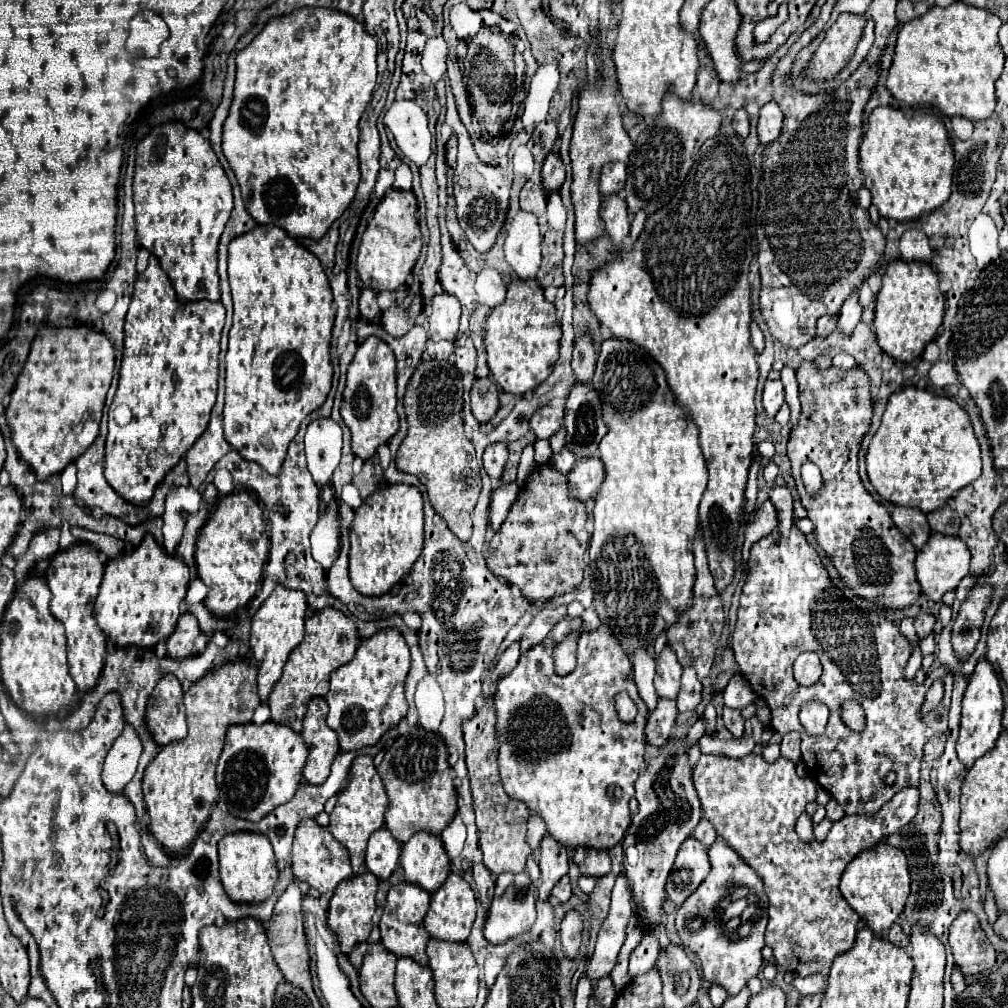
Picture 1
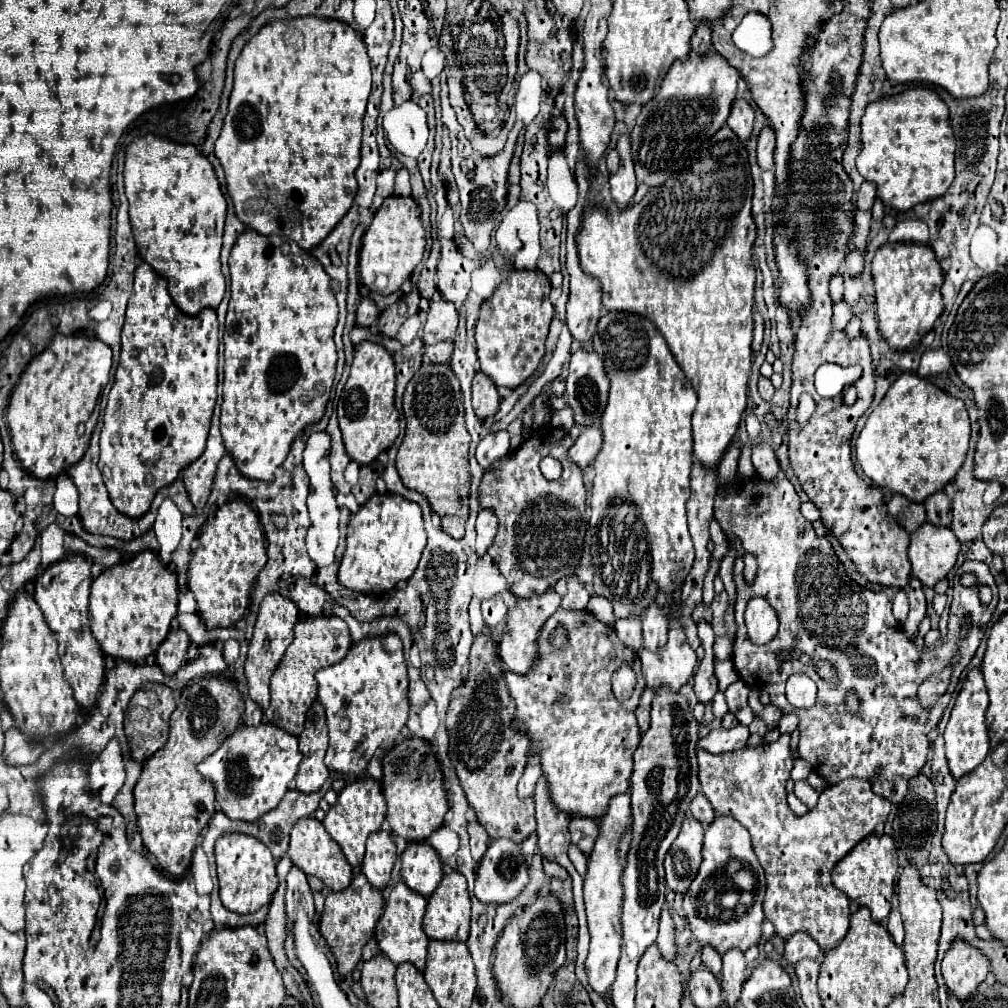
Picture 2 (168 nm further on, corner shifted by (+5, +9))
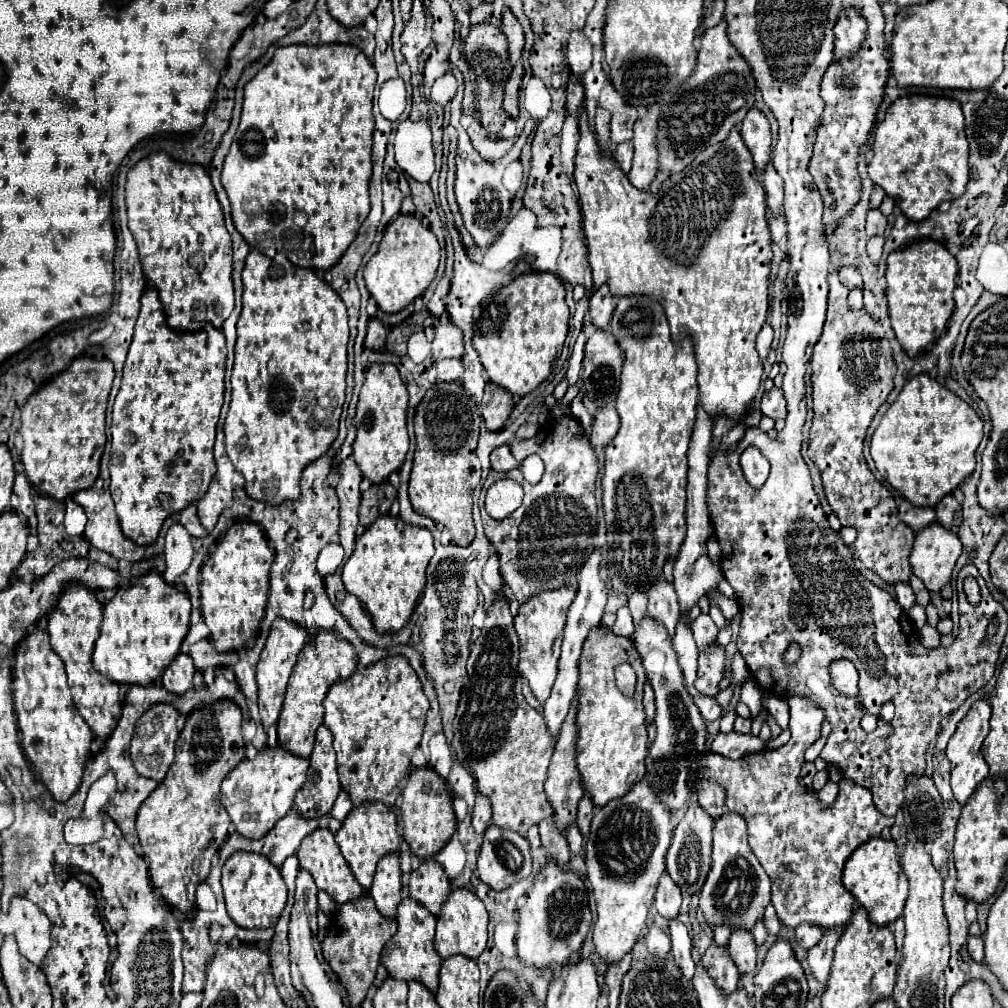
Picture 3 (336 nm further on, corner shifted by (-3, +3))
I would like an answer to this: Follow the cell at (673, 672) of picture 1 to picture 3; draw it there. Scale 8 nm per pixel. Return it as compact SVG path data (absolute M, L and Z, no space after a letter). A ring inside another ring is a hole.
M657 577L651 583L647 595L649 595L649 603L647 603L649 617L661 621L667 627L669 635L673 637L675 625L681 615L681 607L677 601L677 593L673 589L673 583L669 583L665 577Z

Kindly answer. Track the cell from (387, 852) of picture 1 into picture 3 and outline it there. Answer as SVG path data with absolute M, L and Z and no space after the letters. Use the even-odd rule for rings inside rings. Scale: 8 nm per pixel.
M397 853L385 855L377 863L377 873L371 887L371 897L377 905L377 909L383 913L385 919L397 917L397 907L401 903L401 869L399 869L399 857Z

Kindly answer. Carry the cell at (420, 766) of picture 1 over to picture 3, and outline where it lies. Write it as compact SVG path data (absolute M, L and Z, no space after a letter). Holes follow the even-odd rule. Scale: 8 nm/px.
M429 767L415 769L409 775L405 789L403 789L401 823L403 823L403 837L409 843L411 851L419 859L431 859L453 837L453 833L457 829L457 817L453 811L453 797L449 793L447 781L441 781L441 777L437 777L437 773L433 773Z

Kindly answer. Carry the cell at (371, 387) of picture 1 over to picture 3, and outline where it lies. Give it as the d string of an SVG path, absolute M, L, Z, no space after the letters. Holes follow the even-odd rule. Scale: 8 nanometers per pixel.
M371 365L363 383L363 389L359 393L359 405L357 405L357 439L353 445L355 461L371 483L385 483L393 471L399 471L407 449L409 449L409 437L405 429L405 417L407 417L407 387L401 381L395 365Z

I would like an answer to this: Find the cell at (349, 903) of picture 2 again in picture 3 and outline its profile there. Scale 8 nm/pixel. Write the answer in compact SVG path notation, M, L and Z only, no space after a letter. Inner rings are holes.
M363 895L361 899L339 905L335 923L323 941L323 957L333 969L333 973L337 975L339 983L347 989L351 1007L359 1007L367 997L373 985L373 979L377 975L381 949L393 937L395 931L397 931L395 921L381 917L381 913L375 907L375 901L369 895Z

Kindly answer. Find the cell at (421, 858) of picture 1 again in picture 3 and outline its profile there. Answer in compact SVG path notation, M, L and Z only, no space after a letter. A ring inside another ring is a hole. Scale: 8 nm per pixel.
M433 859L421 861L419 869L411 873L409 879L411 899L419 901L435 917L439 917L441 905L447 901L449 893L451 893L451 881L449 877L445 877L445 871L441 869L441 865L437 865L437 861Z

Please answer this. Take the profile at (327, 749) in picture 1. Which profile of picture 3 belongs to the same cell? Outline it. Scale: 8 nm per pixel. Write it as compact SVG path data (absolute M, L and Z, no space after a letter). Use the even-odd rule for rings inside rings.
M325 725L317 729L317 739L313 753L309 757L307 783L295 797L295 809L303 819L319 819L329 815L337 795L341 793L341 785L337 781L335 771L335 753L333 753L333 737Z

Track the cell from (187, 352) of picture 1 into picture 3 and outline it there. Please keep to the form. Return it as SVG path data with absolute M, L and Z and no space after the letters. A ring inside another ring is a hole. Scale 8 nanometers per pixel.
M149 287L143 293L143 297L141 297L141 313L139 313L137 325L135 325L135 335L133 335L133 345L129 349L129 357L127 357L127 363L125 363L125 369L123 369L121 389L119 389L115 405L113 405L113 423L111 423L113 437L111 437L111 463L109 463L109 473L111 473L109 487L111 487L111 497L115 501L115 509L117 509L117 515L119 515L119 521L121 521L121 529L123 529L125 537L131 539L137 545L155 543L163 521L167 517L171 517L171 515L165 515L165 513L177 513L177 511L189 507L191 503L199 501L205 495L205 489L209 487L209 483L211 483L211 479L213 479L213 475L217 471L215 459L213 459L213 443L215 443L215 427L217 427L217 421L219 421L219 411L221 411L221 405L223 405L225 357L227 357L225 337L223 337L223 333L219 329L213 329L211 325L207 325L201 333L177 333L177 331L171 331L167 327L165 311L161 309L161 301L157 297L157 291L153 287Z

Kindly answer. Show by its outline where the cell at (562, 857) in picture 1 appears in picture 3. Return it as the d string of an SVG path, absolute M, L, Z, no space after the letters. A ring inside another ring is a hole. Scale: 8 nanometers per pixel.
M577 695L571 701L569 713L561 725L561 733L559 733L559 741L555 747L555 753L551 757L551 765L549 765L549 779L545 783L545 791L547 797L555 809L555 821L557 827L561 831L567 831L569 823L575 821L575 813L577 813L577 801L583 797L583 785L581 785L581 773L577 769L577 759L575 759L575 747L577 747Z

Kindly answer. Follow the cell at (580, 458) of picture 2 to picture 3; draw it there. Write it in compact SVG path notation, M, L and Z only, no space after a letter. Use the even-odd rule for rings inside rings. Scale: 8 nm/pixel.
M607 405L601 407L595 413L595 421L593 421L593 433L591 433L591 445L599 451L603 449L615 435L619 429L619 413L615 409L615 405Z

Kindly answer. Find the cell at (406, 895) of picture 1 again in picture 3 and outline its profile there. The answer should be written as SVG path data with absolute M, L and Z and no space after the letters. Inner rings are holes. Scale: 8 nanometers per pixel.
M403 899L397 909L397 933L391 937L391 941L385 945L381 953L381 963L389 971L389 977L395 977L399 981L419 981L425 985L431 993L439 987L439 969L441 969L441 957L437 957L437 951L433 949L433 937L435 937L435 917L417 901Z

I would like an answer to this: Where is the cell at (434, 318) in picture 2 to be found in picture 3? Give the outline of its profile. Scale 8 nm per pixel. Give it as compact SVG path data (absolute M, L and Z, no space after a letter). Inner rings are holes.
M443 321L435 327L433 339L433 359L461 359L463 355L463 335L451 321Z

